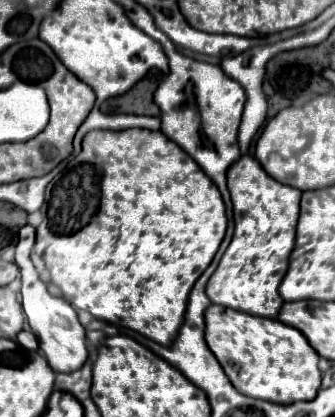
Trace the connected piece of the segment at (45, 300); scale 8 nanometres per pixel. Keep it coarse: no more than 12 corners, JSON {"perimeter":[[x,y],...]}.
{"perimeter":[[20,230],[16,264],[22,306],[56,372],[88,360],[86,330],[62,296],[40,280],[30,252]]}

